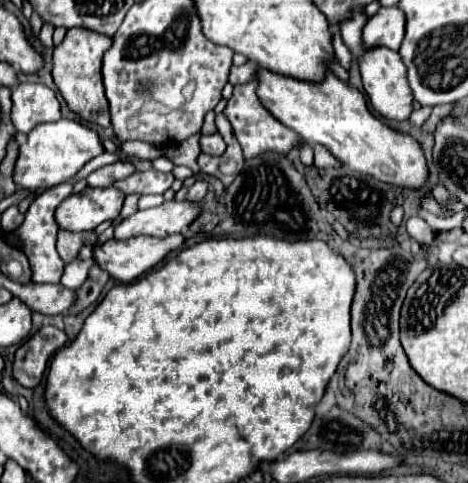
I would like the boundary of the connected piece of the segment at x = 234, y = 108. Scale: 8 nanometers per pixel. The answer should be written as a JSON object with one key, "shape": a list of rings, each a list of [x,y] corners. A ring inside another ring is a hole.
{"shape":[[[251,80],[247,84],[241,84],[241,86],[235,86],[233,90],[233,96],[231,100],[227,102],[223,114],[229,118],[233,130],[235,130],[235,136],[243,148],[243,156],[245,160],[249,158],[255,158],[255,156],[261,156],[265,152],[277,152],[277,154],[283,154],[287,156],[295,146],[299,146],[303,142],[303,138],[299,134],[295,134],[293,130],[289,130],[287,126],[283,126],[279,120],[275,120],[261,104],[259,104],[259,98],[255,94],[255,86],[257,82]]]}

